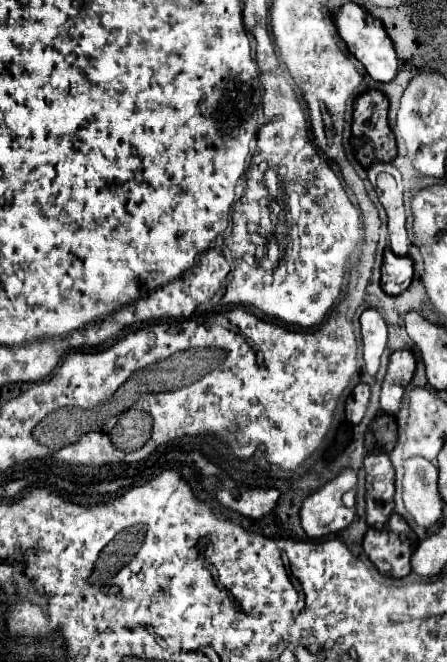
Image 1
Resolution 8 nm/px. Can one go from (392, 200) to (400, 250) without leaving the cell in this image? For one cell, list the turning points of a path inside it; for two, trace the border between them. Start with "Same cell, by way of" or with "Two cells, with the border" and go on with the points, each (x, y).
Same cell, by way of (393, 213)

